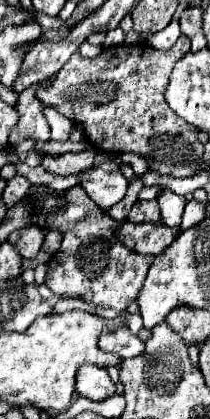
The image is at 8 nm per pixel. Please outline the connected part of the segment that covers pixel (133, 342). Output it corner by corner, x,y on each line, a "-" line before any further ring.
127,327
127,329
115,329
111,333
103,333
103,337
99,337
99,349
115,353
123,359
129,359
129,357
135,357
135,355
143,353
145,345

